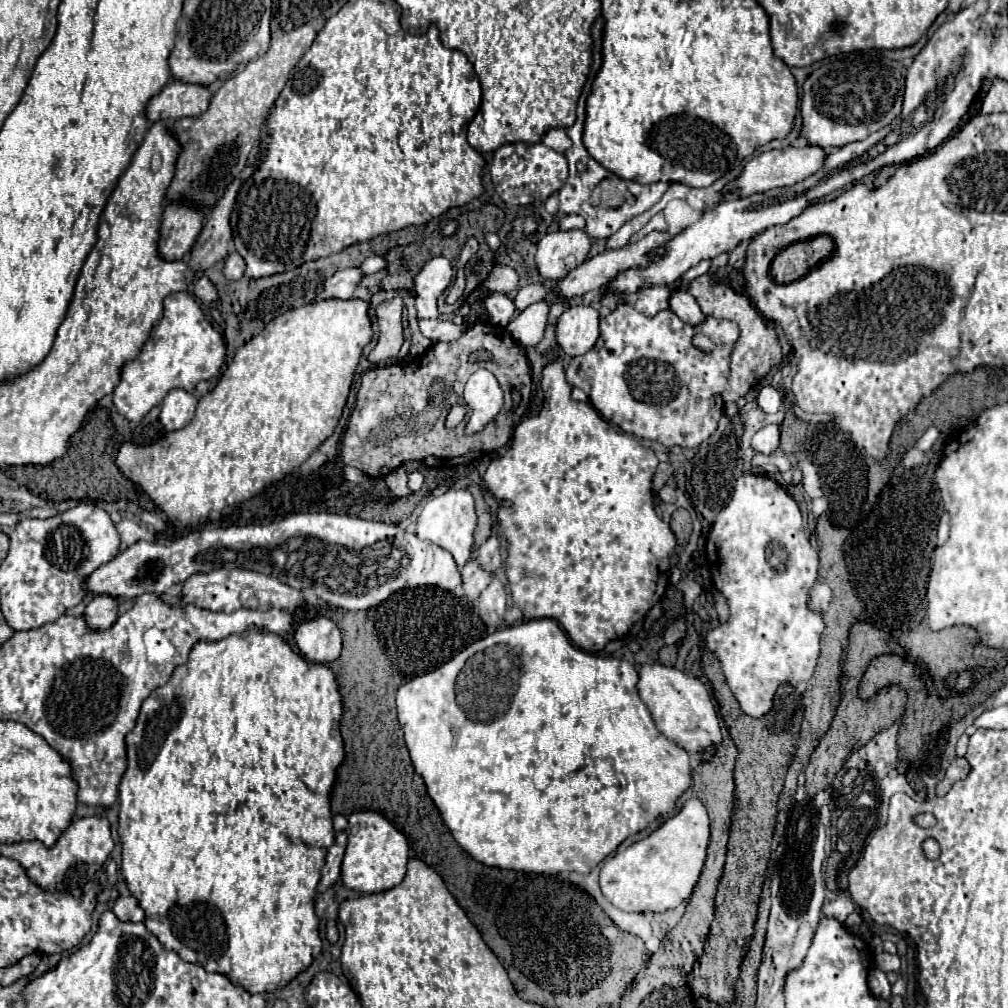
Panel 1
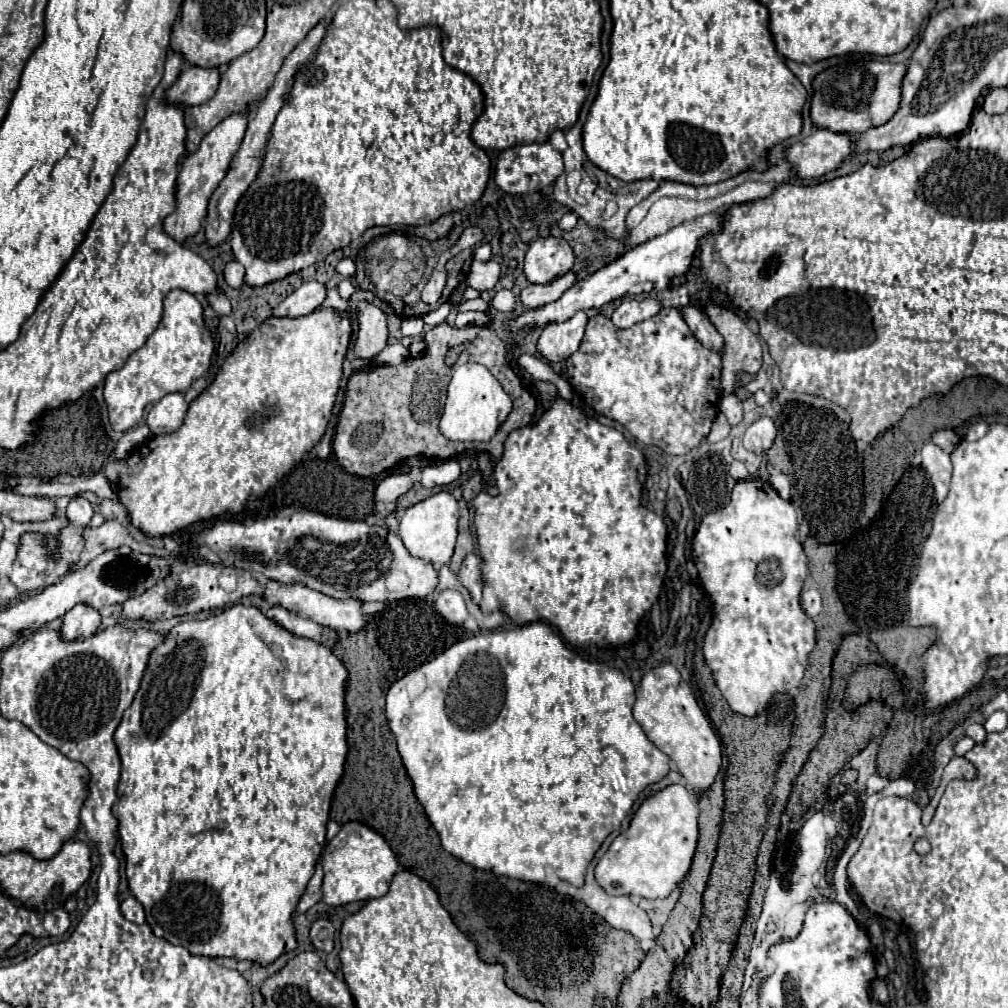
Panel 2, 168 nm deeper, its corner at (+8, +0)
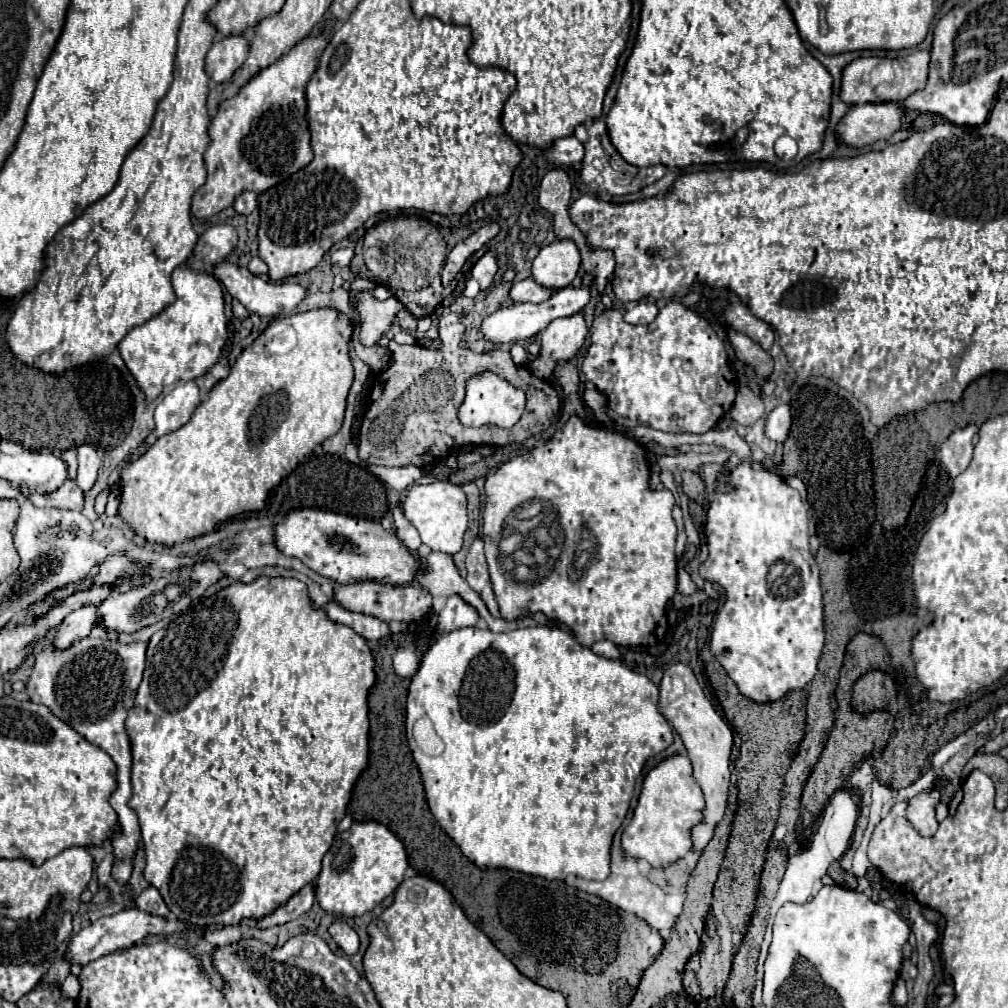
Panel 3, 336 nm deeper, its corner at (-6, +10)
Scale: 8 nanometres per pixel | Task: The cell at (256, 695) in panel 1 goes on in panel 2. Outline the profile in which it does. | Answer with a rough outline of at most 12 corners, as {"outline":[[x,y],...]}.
{"outline":[[235,605],[115,731],[157,937],[267,967],[325,845],[347,671]]}

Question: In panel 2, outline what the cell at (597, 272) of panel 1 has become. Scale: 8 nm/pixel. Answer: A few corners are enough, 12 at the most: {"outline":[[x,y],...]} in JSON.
{"outline":[[573,271],[547,285],[527,285],[519,301],[545,307],[577,281]]}

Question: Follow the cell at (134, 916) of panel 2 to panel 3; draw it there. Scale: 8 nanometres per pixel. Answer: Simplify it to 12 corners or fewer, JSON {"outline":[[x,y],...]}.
{"outline":[[155,887],[137,897],[137,907],[147,913],[169,915],[169,909]]}

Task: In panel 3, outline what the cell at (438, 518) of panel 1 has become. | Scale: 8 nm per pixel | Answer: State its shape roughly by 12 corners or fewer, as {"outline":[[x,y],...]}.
{"outline":[[449,481],[413,485],[401,501],[431,551],[455,555],[467,497]]}

